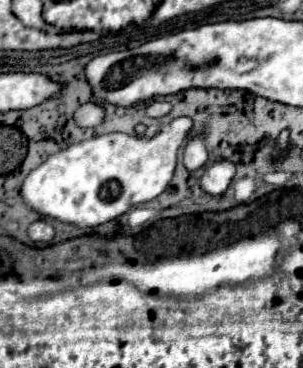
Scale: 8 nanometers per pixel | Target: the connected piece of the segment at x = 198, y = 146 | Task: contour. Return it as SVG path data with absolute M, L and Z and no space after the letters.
M190 139L186 149L184 149L184 167L188 171L196 171L202 169L208 161L208 151L204 147L202 139Z

